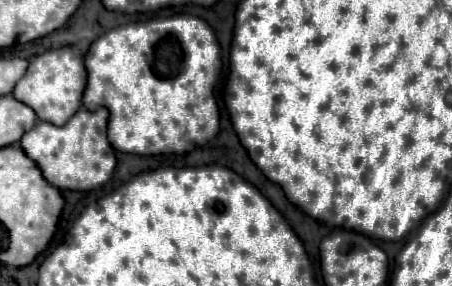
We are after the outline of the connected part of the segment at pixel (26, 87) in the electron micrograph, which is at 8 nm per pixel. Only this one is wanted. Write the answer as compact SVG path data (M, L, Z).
M57 48L47 50L29 62L25 76L13 90L13 96L17 100L23 100L23 104L27 104L29 108L33 108L39 120L63 126L81 108L83 88L85 88L83 58L79 58L71 48Z

